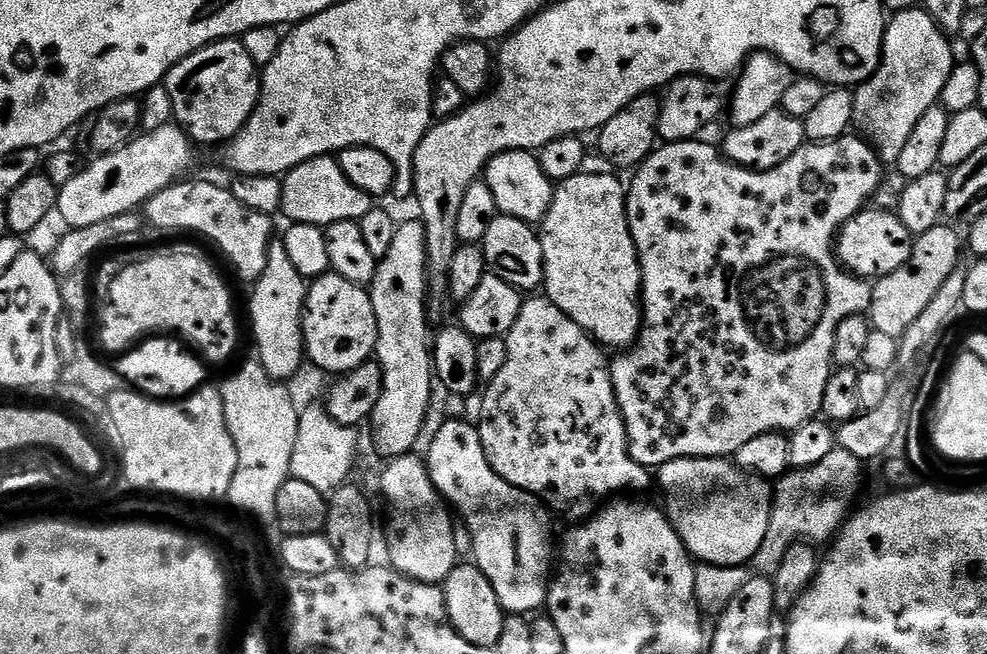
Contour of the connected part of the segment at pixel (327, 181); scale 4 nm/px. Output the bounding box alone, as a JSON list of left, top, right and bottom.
[282,156,374,226]

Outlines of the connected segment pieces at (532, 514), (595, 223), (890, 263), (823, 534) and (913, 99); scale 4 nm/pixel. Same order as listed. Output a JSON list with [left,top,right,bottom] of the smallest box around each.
[[426,420,554,614],[538,170,644,349],[836,207,914,278],[750,450,862,570],[852,26,957,165]]

